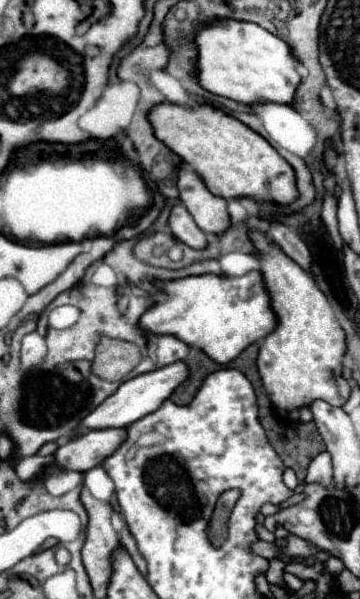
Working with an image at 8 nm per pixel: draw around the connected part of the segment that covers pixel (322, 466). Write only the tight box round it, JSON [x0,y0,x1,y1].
[305,452,333,488]

